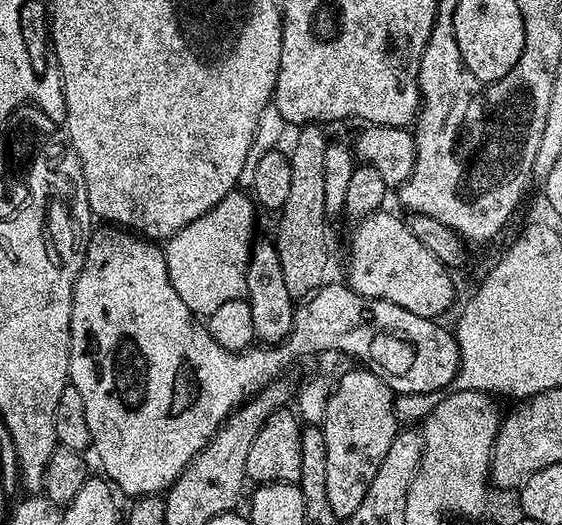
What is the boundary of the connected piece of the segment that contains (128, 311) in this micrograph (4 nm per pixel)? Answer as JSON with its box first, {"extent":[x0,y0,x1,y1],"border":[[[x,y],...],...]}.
{"extent":[69,226,460,498],"border":[[[118,226],[99,227],[96,227],[91,233],[91,240],[87,243],[85,262],[81,266],[81,274],[77,274],[77,282],[73,286],[71,374],[69,384],[70,387],[77,390],[77,394],[81,394],[81,399],[85,402],[85,418],[89,422],[91,448],[93,452],[99,455],[99,464],[104,468],[102,471],[105,473],[106,479],[120,493],[123,491],[125,495],[131,496],[130,498],[166,493],[173,481],[187,469],[191,459],[211,441],[216,430],[227,420],[228,414],[234,412],[244,400],[265,388],[269,382],[278,380],[280,376],[284,375],[288,371],[287,367],[291,364],[291,358],[295,356],[311,356],[321,352],[353,356],[359,359],[356,361],[367,364],[368,371],[387,382],[392,393],[396,395],[444,391],[454,383],[455,376],[459,372],[460,350],[454,333],[448,327],[445,329],[439,325],[438,321],[421,318],[420,315],[412,314],[409,310],[404,310],[401,306],[394,305],[393,302],[385,302],[384,299],[371,299],[368,296],[359,295],[350,288],[350,285],[343,282],[339,284],[334,282],[334,280],[324,284],[314,295],[296,305],[293,330],[290,331],[289,336],[282,344],[252,346],[246,348],[244,352],[225,350],[220,344],[213,342],[213,338],[207,333],[206,327],[200,323],[195,313],[189,310],[189,306],[185,306],[185,302],[181,302],[181,297],[177,294],[177,290],[173,290],[173,282],[169,282],[167,258],[164,249],[158,243]]]}

